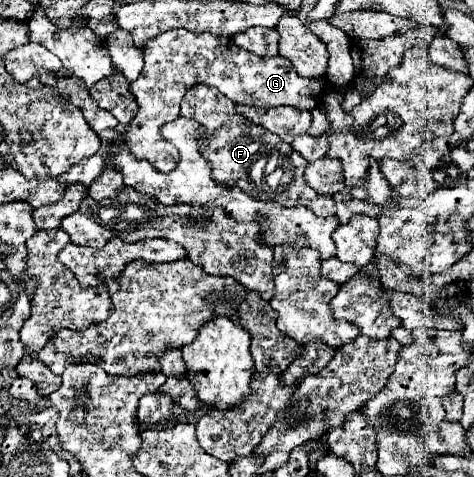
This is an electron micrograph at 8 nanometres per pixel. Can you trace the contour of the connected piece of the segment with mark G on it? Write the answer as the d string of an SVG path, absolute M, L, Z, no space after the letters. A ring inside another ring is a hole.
M191 30L163 32L145 44L145 66L141 76L131 84L131 92L137 98L139 112L127 124L119 126L125 134L125 144L135 158L149 160L157 170L169 172L175 166L177 150L163 138L161 126L179 116L179 102L183 94L195 84L215 84L231 102L257 108L293 106L313 110L319 106L329 82L325 78L303 78L295 72L291 62L283 56L259 58L239 46L231 38L217 38L213 34L195 34Z

